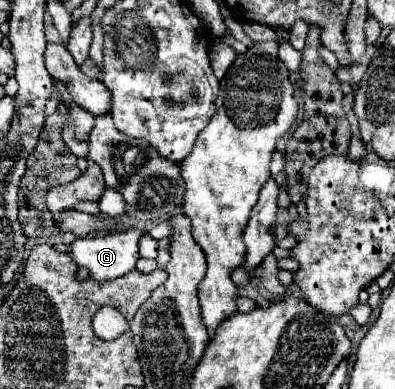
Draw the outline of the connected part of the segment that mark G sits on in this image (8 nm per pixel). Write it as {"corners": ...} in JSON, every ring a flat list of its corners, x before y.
{"corners":[[128,228,128,230,122,230,122,232,96,236,96,238,76,238,74,244,68,246,68,252,72,254,78,268,86,268,90,272,92,280,106,282,106,280,114,280,114,278,120,278,120,276,128,274,136,266,136,262,140,258,138,256,140,236,142,236,142,230]]}

